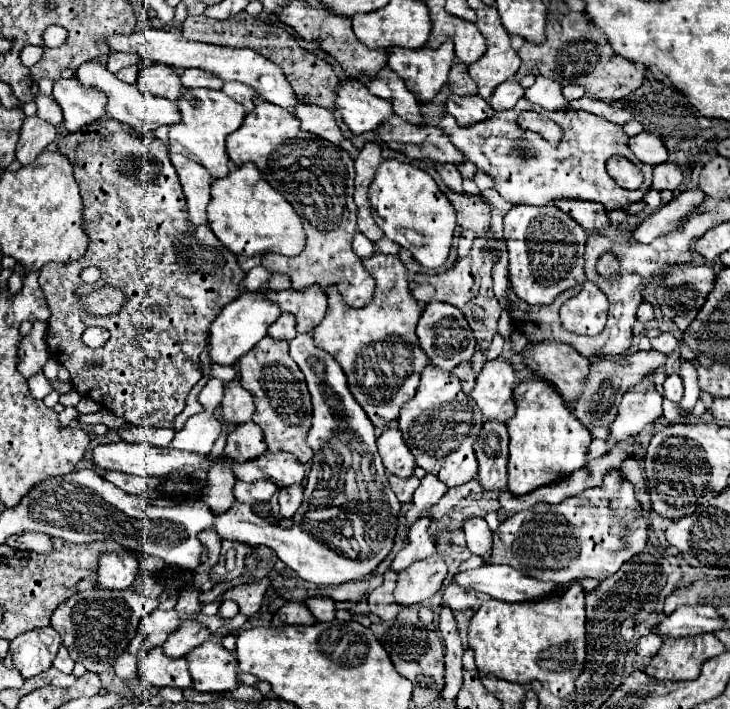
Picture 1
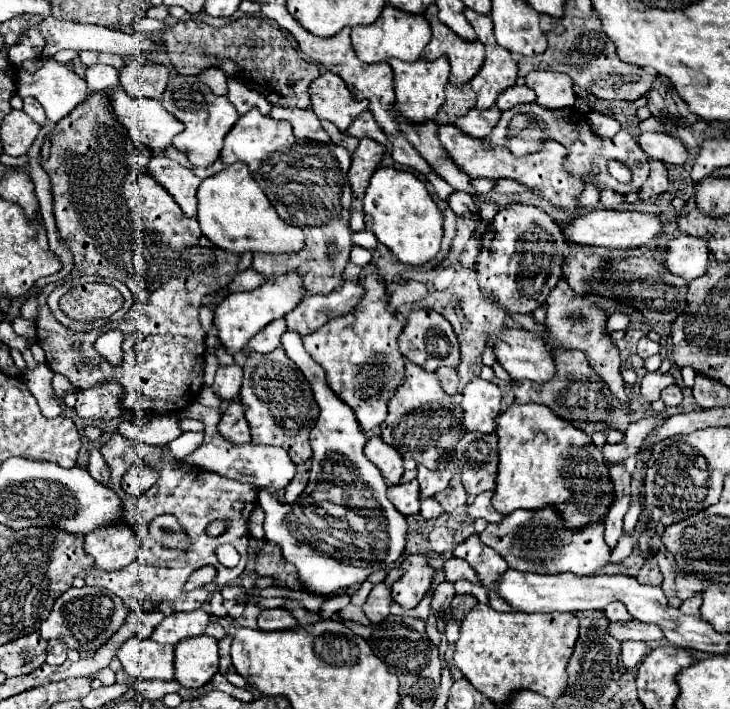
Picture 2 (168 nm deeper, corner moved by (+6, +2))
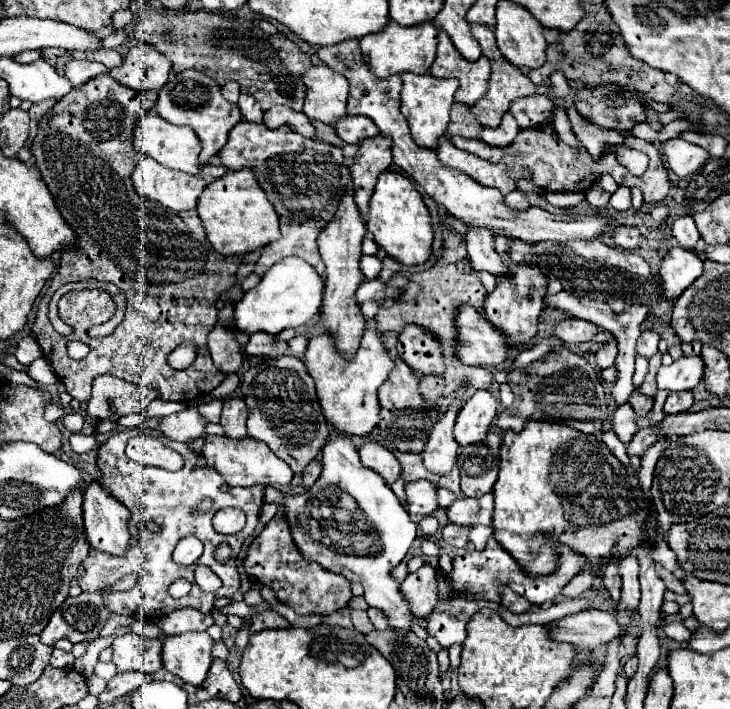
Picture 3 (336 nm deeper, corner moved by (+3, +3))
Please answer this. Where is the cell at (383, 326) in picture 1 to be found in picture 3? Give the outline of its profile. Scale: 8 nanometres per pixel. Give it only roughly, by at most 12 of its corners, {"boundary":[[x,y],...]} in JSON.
{"boundary":[[367,324],[351,360],[331,334],[309,340],[303,362],[327,422],[371,434],[377,390],[395,368]]}

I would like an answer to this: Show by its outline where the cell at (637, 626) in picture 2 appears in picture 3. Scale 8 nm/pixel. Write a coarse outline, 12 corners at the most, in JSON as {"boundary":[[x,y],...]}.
{"boundary":[[571,614],[551,622],[551,636],[585,650],[621,636],[615,614]]}

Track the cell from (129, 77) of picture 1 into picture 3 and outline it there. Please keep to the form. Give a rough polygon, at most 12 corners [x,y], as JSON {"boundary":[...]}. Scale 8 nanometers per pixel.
{"boundary":[[71,60],[65,76],[73,86],[101,74],[109,68],[91,60]]}

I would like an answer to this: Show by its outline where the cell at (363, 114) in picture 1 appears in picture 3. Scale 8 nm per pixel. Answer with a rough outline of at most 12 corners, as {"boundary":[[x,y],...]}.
{"boundary":[[327,66],[303,76],[303,112],[335,124],[347,114],[349,82]]}

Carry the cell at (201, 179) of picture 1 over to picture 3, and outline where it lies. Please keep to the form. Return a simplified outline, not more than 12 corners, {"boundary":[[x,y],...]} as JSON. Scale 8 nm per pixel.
{"boundary":[[145,156],[137,190],[173,212],[193,210],[203,178]]}

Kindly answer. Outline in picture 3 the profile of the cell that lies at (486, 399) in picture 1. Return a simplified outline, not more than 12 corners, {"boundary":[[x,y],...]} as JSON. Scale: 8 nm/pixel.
{"boundary":[[477,390],[461,408],[455,440],[483,442],[499,400]]}

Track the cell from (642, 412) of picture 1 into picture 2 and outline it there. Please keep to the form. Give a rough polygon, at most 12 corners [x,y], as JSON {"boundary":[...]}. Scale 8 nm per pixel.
{"boundary":[[646,373],[640,393],[646,403],[660,399],[662,389],[674,383],[672,373]]}

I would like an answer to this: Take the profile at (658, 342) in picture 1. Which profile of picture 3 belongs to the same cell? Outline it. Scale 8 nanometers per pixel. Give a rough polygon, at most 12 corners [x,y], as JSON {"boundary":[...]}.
{"boundary":[[643,332],[637,340],[637,354],[651,358],[659,352],[659,334]]}

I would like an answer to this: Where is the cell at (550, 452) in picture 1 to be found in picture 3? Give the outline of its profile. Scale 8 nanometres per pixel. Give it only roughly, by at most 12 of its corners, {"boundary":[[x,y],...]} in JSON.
{"boundary":[[503,432],[497,542],[551,574],[543,536],[599,558],[645,534],[645,494],[595,434]]}

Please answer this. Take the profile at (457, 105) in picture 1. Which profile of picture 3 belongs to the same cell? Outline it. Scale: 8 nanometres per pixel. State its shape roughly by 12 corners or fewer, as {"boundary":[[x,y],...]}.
{"boundary":[[507,112],[497,128],[481,128],[481,140],[491,146],[513,142],[519,126]]}

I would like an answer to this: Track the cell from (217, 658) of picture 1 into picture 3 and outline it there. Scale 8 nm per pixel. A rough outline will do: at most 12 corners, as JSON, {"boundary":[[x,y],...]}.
{"boundary":[[213,638],[163,640],[163,664],[199,686],[213,662]]}

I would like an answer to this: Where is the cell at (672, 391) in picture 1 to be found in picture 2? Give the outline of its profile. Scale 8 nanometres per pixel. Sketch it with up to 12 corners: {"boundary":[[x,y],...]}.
{"boundary":[[678,385],[662,391],[666,407],[682,403],[682,391]]}

